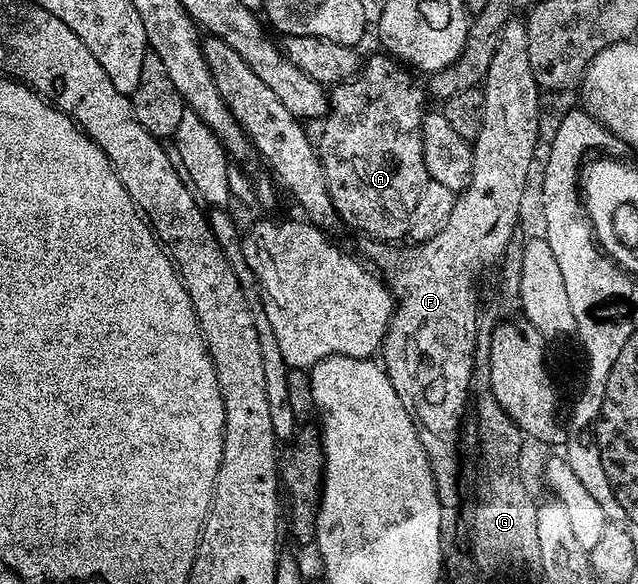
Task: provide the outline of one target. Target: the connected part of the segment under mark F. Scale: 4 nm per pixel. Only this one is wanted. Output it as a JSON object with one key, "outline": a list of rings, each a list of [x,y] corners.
{"outline":[[[510,18],[505,21],[505,25],[501,28],[501,33],[497,35],[497,45],[491,54],[491,62],[487,66],[485,75],[489,80],[483,85],[485,106],[482,114],[482,126],[476,139],[474,139],[471,144],[473,149],[473,165],[471,166],[469,182],[461,189],[455,206],[451,210],[451,218],[447,218],[447,226],[443,226],[443,230],[439,230],[439,234],[435,234],[435,238],[424,242],[417,242],[409,246],[413,248],[405,248],[402,252],[387,253],[385,256],[385,272],[383,271],[383,279],[395,301],[393,317],[389,320],[388,330],[385,331],[385,342],[383,345],[385,360],[383,359],[383,367],[385,373],[391,378],[391,386],[395,386],[395,394],[399,398],[399,402],[403,402],[407,414],[418,427],[417,433],[421,439],[423,450],[429,455],[429,465],[433,471],[433,480],[437,483],[437,497],[441,503],[441,511],[446,521],[456,518],[457,507],[461,504],[461,488],[457,485],[457,479],[461,476],[461,460],[457,457],[457,439],[461,436],[461,419],[465,416],[465,407],[468,409],[471,404],[470,384],[473,380],[475,328],[476,322],[479,319],[479,313],[477,313],[477,292],[473,287],[477,284],[477,275],[479,275],[492,260],[499,259],[500,256],[504,254],[505,247],[512,242],[513,236],[515,237],[515,231],[518,229],[518,222],[514,219],[514,212],[517,209],[518,197],[521,197],[520,188],[522,183],[530,182],[531,180],[529,167],[533,164],[533,151],[537,148],[537,131],[541,128],[541,109],[543,109],[543,106],[542,103],[534,99],[534,81],[533,75],[531,74],[531,58],[527,54],[527,30],[525,29],[524,19]]]}

